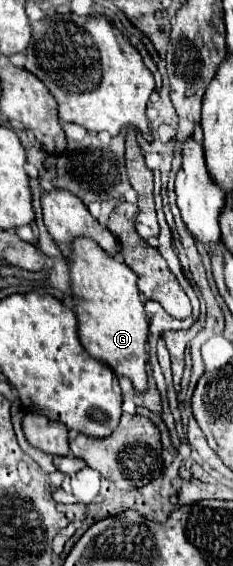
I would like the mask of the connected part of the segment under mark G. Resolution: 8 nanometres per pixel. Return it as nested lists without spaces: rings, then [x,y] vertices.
[[[78,239],[72,249],[72,263],[70,263],[70,275],[72,275],[72,293],[76,299],[76,317],[78,317],[78,335],[82,341],[82,347],[98,361],[106,363],[116,375],[128,377],[130,383],[138,393],[146,393],[148,389],[148,315],[144,311],[144,301],[140,299],[138,291],[138,277],[136,273],[122,263],[116,257],[108,257],[98,243],[90,243],[90,239]]]

